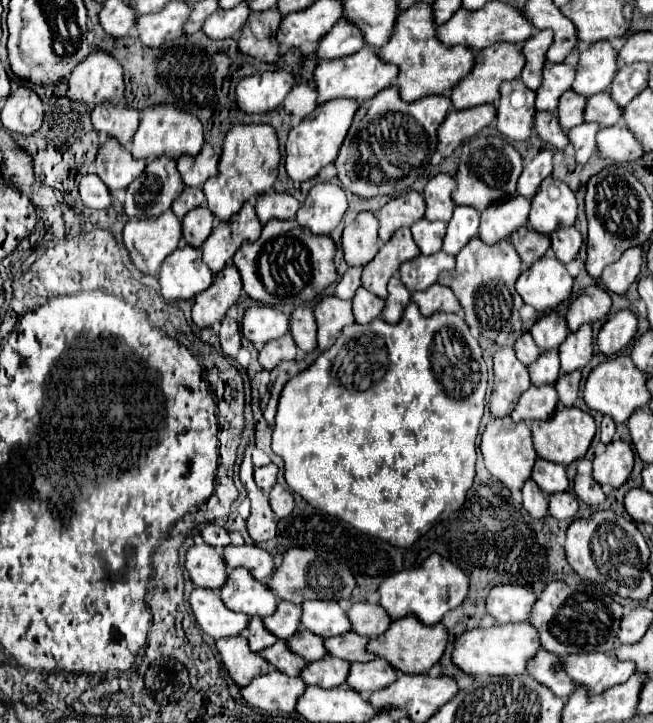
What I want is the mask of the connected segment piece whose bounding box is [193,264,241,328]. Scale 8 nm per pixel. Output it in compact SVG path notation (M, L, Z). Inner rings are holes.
M227 264L227 270L223 270L223 274L215 274L213 278L215 282L211 284L211 290L199 294L193 304L193 322L199 328L219 324L227 310L237 304L241 294L241 276L233 264Z

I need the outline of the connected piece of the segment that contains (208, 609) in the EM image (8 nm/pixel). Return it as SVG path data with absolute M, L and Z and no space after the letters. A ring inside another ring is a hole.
M195 588L189 598L193 616L199 624L199 628L211 636L213 640L227 638L227 636L239 636L243 634L247 626L247 614L235 614L219 602L219 590L209 588Z

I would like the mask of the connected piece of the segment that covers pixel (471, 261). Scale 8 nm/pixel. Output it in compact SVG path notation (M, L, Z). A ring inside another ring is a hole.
M473 238L459 254L457 268L453 272L443 272L439 276L439 284L453 290L461 308L465 310L465 322L469 328L479 326L481 336L491 342L497 342L499 336L509 336L513 324L521 318L519 308L523 306L521 296L515 290L515 282L521 276L523 268L519 262L519 254L509 242L497 242L495 246L487 246L483 240Z

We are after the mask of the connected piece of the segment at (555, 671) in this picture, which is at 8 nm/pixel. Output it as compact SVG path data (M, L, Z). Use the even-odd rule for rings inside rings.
M537 650L537 652L539 654L535 654L527 662L527 672L539 684L547 686L555 696L559 696L559 698L569 696L575 690L575 686L571 686L571 682L567 682L567 674L563 674L563 670L559 670L555 654L547 654L545 650Z

